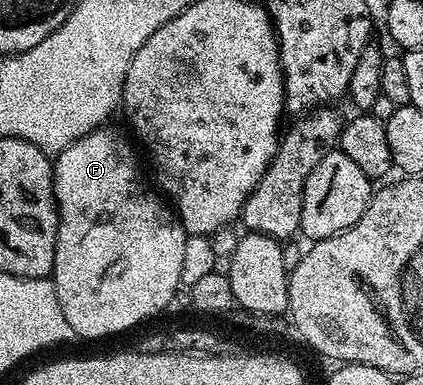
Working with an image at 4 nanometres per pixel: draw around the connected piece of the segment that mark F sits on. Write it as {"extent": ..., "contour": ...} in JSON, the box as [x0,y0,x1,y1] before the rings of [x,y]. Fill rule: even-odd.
{"extent":[51,126,187,340],"contour":[[[102,126],[71,142],[71,146],[56,153],[53,160],[57,241],[51,279],[63,310],[66,329],[85,340],[113,336],[151,319],[172,302],[177,288],[182,287],[183,246],[187,233],[170,205],[141,181],[132,146],[119,133],[109,130]]]}

